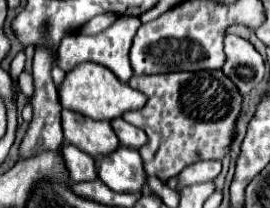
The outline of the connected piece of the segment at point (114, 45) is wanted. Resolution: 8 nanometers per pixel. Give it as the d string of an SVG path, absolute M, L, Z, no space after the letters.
M118 17L108 29L104 29L102 33L98 35L68 35L62 39L60 47L58 47L58 53L56 53L56 61L58 65L62 67L62 71L70 71L74 65L78 63L84 63L84 61L94 61L94 63L100 63L104 67L108 67L120 81L128 81L134 71L130 67L130 59L128 59L128 51L130 51L130 45L132 45L132 37L136 35L136 29L140 27L140 19L138 17Z

